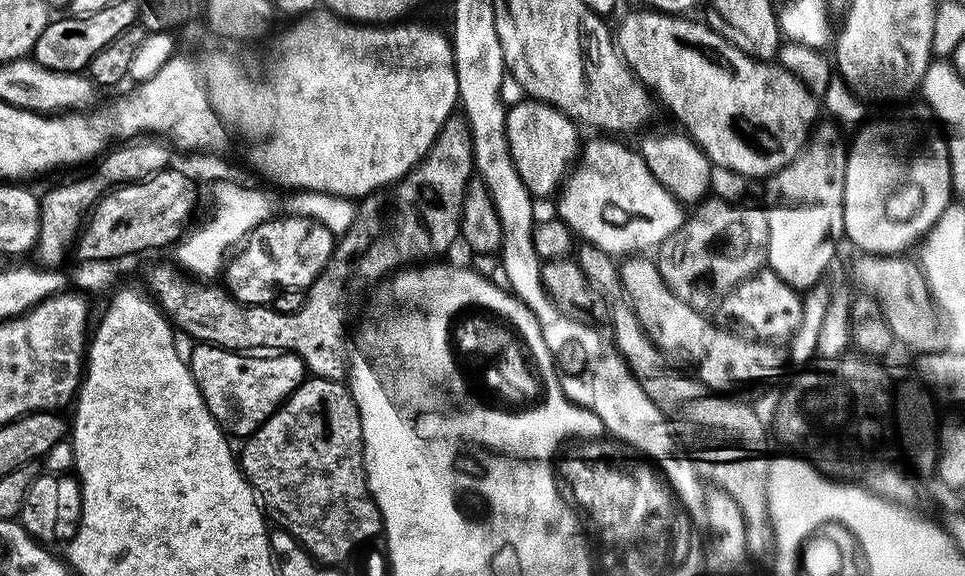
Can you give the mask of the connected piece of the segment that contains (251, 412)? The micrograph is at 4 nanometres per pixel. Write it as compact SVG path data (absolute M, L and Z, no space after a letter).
M207 342L195 345L197 348L190 356L192 377L196 379L196 385L204 396L204 401L212 415L216 417L225 433L233 437L247 438L292 395L292 391L306 379L304 361L291 354L241 354L226 348L217 348Z

